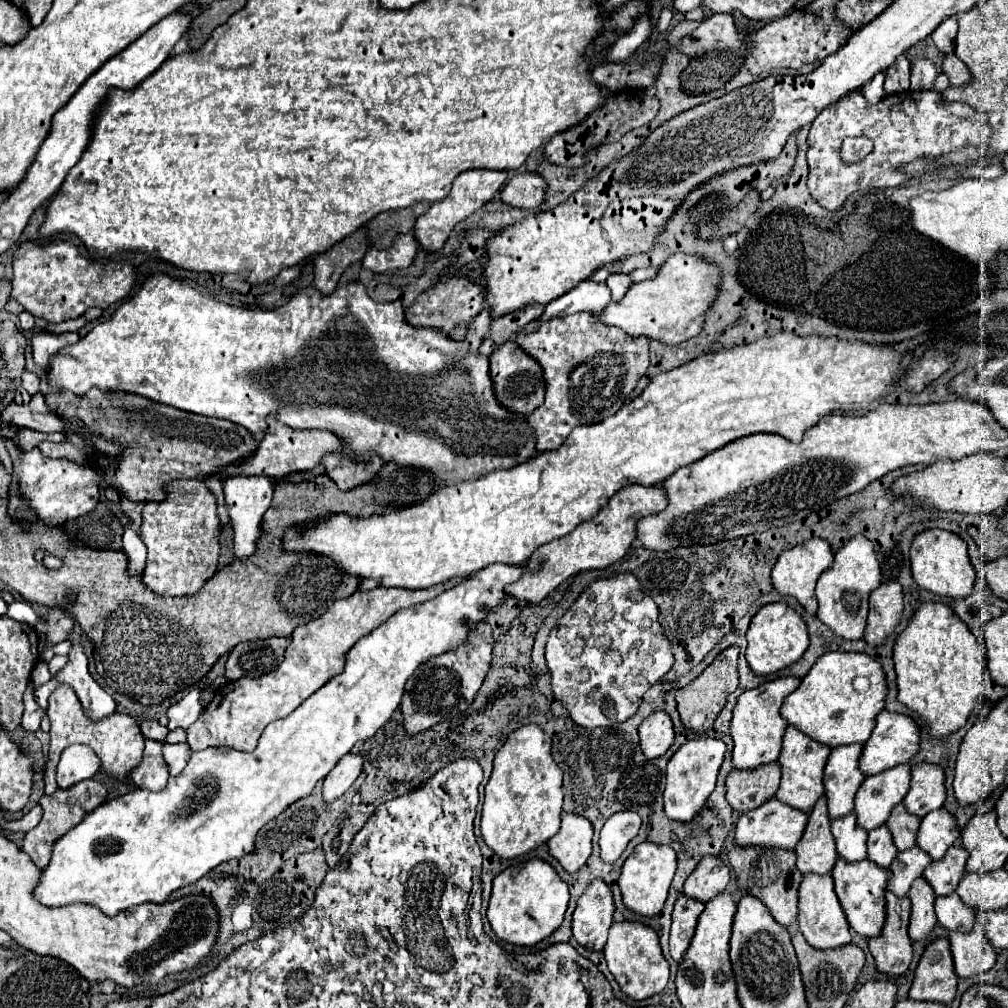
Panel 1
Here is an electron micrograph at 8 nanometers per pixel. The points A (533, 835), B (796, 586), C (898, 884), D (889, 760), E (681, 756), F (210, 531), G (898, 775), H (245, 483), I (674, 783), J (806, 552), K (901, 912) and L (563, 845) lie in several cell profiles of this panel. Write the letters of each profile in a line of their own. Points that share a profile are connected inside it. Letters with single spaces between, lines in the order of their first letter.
A
B J
C
D
E I
F
G
H
K
L

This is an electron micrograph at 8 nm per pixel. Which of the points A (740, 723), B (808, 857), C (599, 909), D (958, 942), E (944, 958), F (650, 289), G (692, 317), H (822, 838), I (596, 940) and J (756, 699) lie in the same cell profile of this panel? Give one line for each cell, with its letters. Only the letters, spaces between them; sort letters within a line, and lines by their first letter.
A J
B H
C I
D
E
F G

